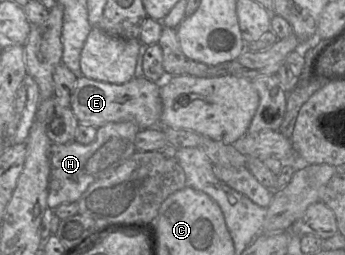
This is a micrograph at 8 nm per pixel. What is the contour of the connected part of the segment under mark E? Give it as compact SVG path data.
M81 76L77 79L71 109L80 123L101 127L109 122L133 122L140 129L160 125L162 100L160 83L146 77L134 77L123 84L103 82Z

